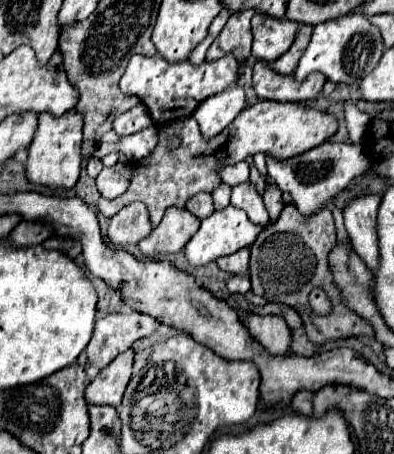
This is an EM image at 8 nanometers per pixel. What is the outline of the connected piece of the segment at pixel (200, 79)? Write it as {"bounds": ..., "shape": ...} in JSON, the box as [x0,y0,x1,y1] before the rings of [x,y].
{"bounds":[120,54,238,124],"shape":[[[136,54],[130,58],[124,70],[124,76],[120,80],[120,90],[124,94],[136,94],[142,100],[142,104],[148,106],[154,124],[166,124],[176,118],[190,116],[202,100],[222,92],[236,80],[238,80],[238,64],[232,56],[224,56],[212,64],[202,62],[200,66],[192,66],[190,62],[168,64],[158,54],[150,58]]]}

